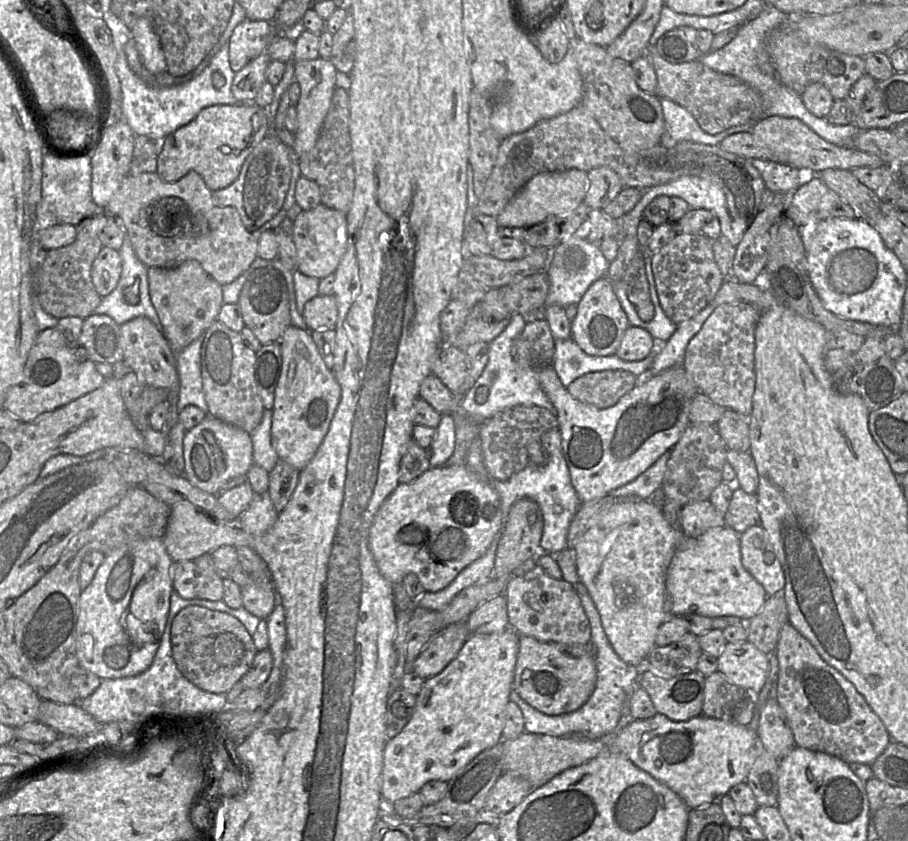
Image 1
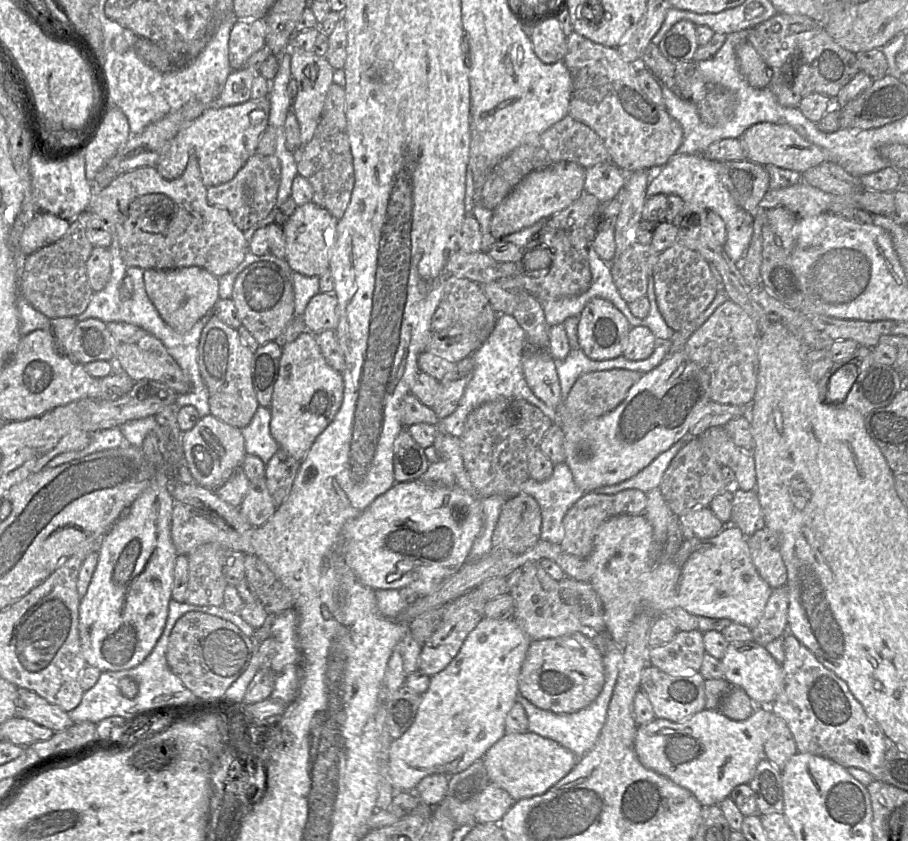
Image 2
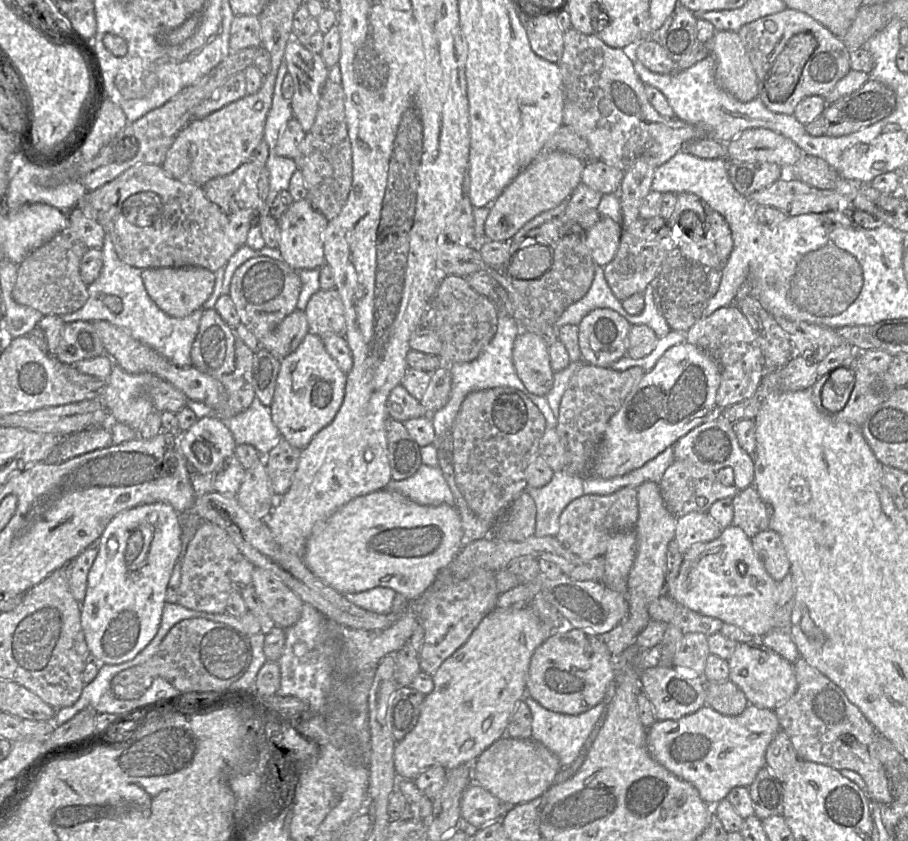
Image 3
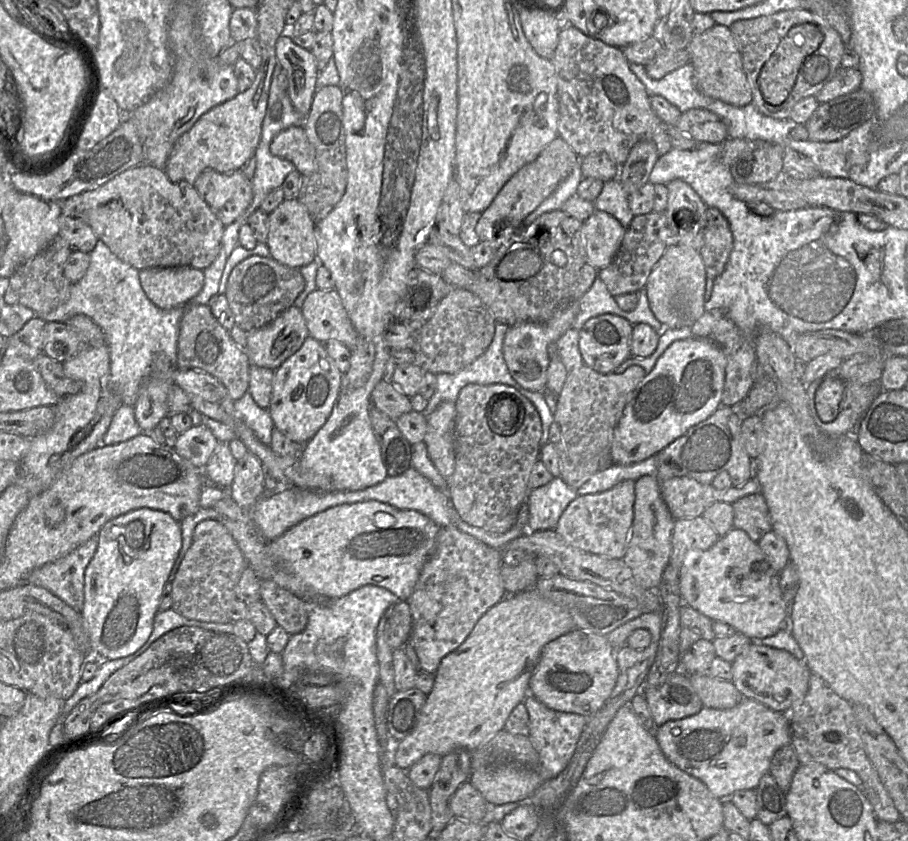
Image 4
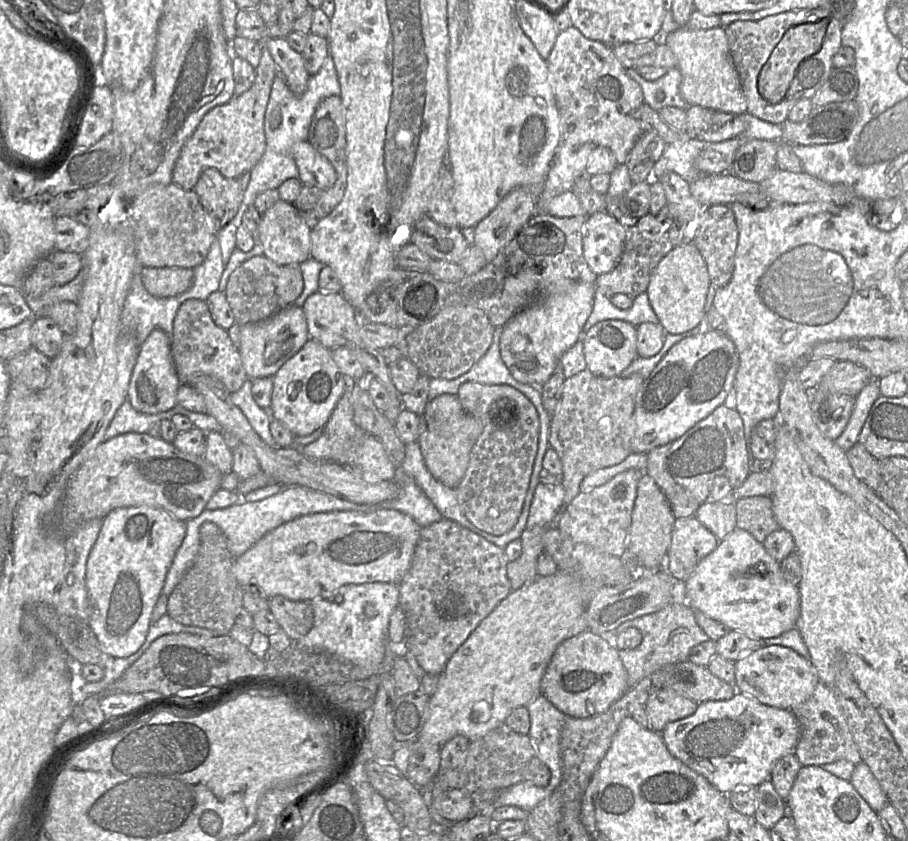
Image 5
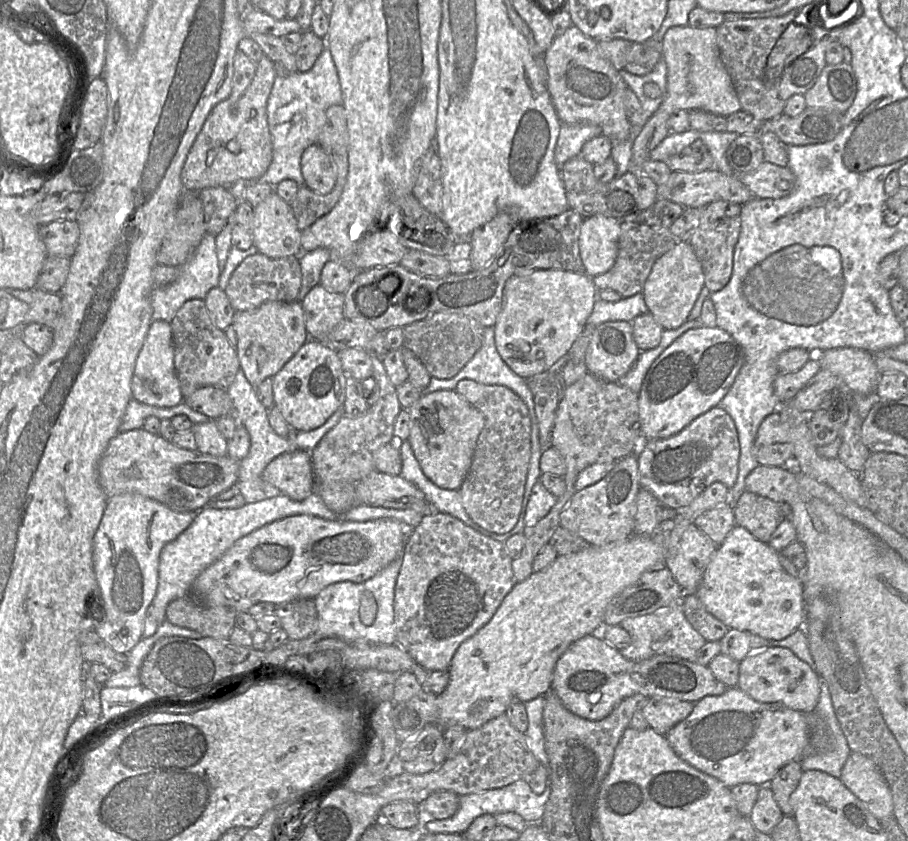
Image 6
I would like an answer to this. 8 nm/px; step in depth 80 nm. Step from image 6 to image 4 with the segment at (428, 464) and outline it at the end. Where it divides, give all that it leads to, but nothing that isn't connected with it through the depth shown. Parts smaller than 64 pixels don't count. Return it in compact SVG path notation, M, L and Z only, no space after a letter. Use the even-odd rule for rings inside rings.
M443 402L429 415L423 439L427 452L439 474L446 480L455 469L455 430L456 404Z

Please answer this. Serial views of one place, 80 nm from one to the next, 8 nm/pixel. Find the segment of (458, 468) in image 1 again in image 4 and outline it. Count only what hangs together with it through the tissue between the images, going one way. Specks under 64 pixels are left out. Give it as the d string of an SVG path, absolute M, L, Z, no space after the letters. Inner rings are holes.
M376 500L338 505L302 520L275 540L267 541L264 561L252 568L260 580L272 580L301 600L305 591L310 591L309 587L338 599L362 586L372 585L391 591L398 600L407 601L432 552L439 529L417 511L401 510Z

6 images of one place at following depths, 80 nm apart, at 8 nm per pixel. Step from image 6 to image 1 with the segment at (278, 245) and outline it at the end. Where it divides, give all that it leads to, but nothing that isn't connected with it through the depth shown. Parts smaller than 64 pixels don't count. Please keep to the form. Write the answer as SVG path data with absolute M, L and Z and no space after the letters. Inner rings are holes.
M322 203L310 210L302 210L293 223L291 237L296 247L296 270L320 280L334 274L346 252L346 214Z

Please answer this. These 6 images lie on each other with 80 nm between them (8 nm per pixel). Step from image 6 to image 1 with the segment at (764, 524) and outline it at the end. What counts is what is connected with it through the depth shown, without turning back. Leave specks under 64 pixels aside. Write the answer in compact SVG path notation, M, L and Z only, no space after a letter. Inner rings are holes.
M741 488L734 489L724 520L726 526L739 534L751 526L761 526L756 493L749 494Z

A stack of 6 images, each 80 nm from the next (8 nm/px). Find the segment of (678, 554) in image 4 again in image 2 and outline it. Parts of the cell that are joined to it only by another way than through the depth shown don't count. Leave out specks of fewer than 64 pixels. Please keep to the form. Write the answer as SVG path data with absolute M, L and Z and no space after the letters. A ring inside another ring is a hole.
M710 507L687 511L679 516L679 522L684 540L714 537L725 526Z

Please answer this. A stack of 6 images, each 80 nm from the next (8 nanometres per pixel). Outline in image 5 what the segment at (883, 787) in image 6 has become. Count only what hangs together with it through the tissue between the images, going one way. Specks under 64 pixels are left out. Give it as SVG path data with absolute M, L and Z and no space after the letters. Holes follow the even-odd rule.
M865 762L854 766L849 782L877 814L888 803L879 781Z

